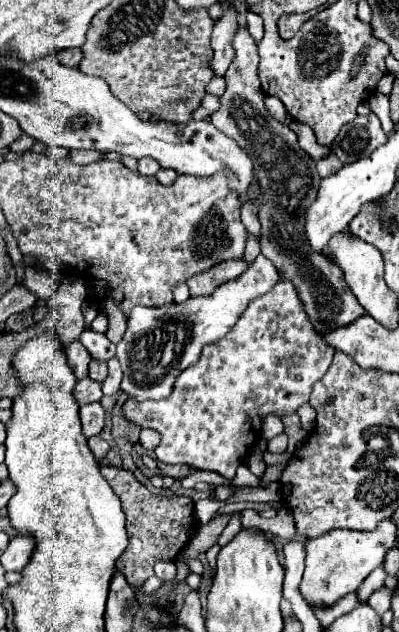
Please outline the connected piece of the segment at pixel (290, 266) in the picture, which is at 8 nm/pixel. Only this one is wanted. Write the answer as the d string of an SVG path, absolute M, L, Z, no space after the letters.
M238 28L238 34L232 42L236 50L236 58L226 78L226 92L220 96L220 110L210 116L210 122L238 142L242 150L252 158L254 172L262 186L260 198L260 246L262 254L274 262L282 280L292 282L298 298L312 322L314 328L332 330L344 324L354 322L364 314L364 308L342 280L342 270L334 262L330 262L322 252L312 250L308 238L304 238L306 226L306 210L316 200L316 190L320 184L316 162L300 148L298 136L284 124L280 124L264 106L264 92L260 88L258 78L258 50L246 28Z

